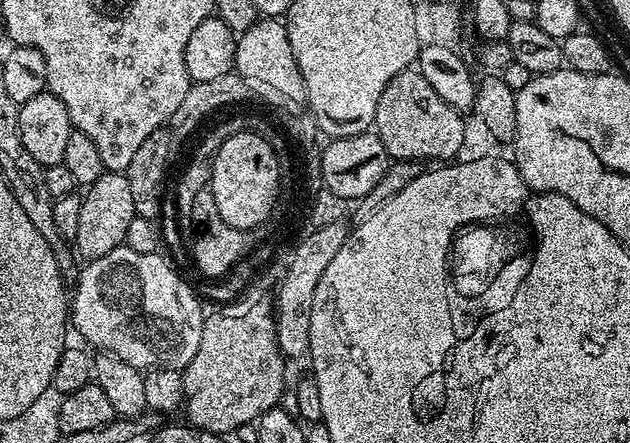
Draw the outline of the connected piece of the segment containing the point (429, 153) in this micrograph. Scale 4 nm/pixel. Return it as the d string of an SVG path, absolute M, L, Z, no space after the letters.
M410 69L391 77L383 97L379 97L379 109L375 120L375 133L383 141L390 160L453 161L463 142L465 119L427 81L421 72Z

